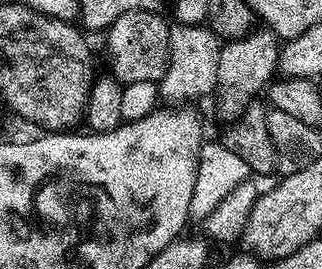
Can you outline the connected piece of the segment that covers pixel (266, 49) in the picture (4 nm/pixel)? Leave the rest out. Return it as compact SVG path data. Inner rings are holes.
M253 30L240 40L226 41L219 49L217 58L217 82L213 99L215 108L224 122L232 122L246 110L250 104L256 103L255 96L264 91L272 83L279 65L281 41L270 30ZM272 75L272 76L271 76Z

